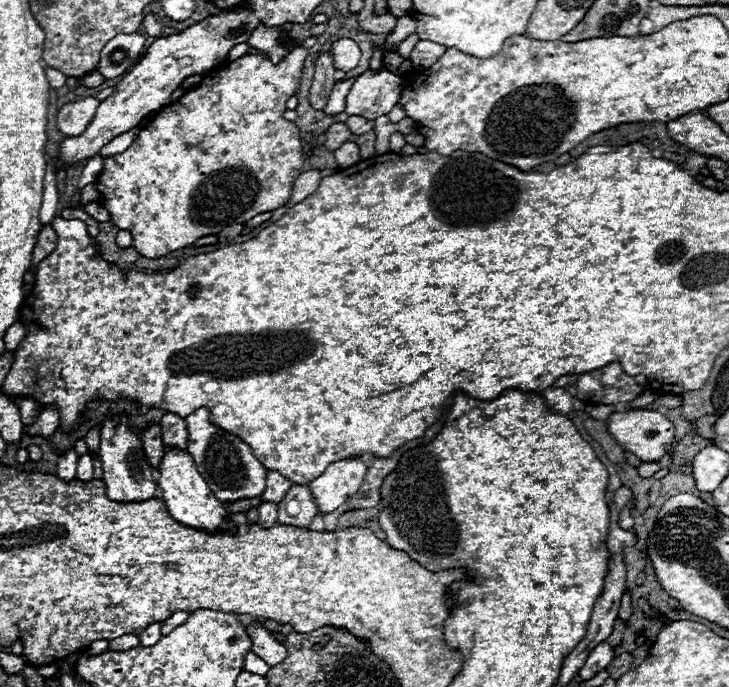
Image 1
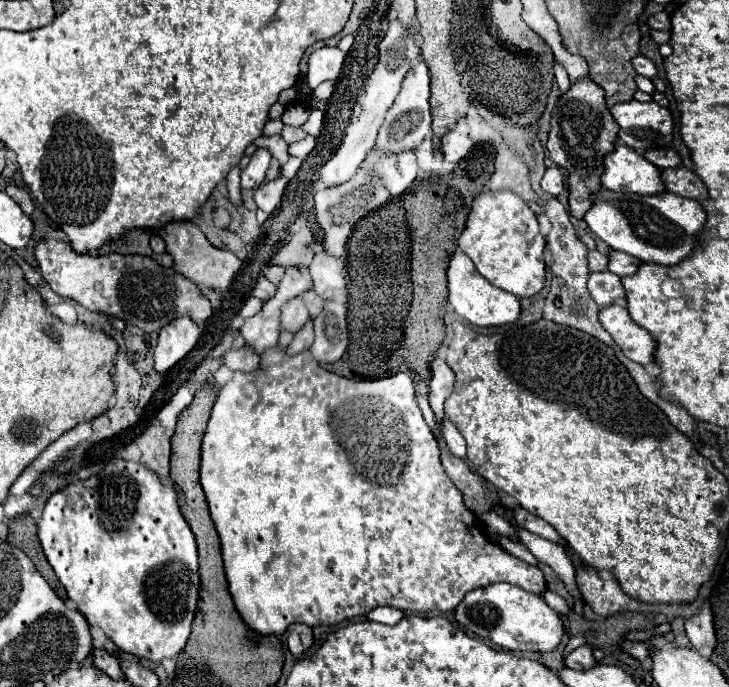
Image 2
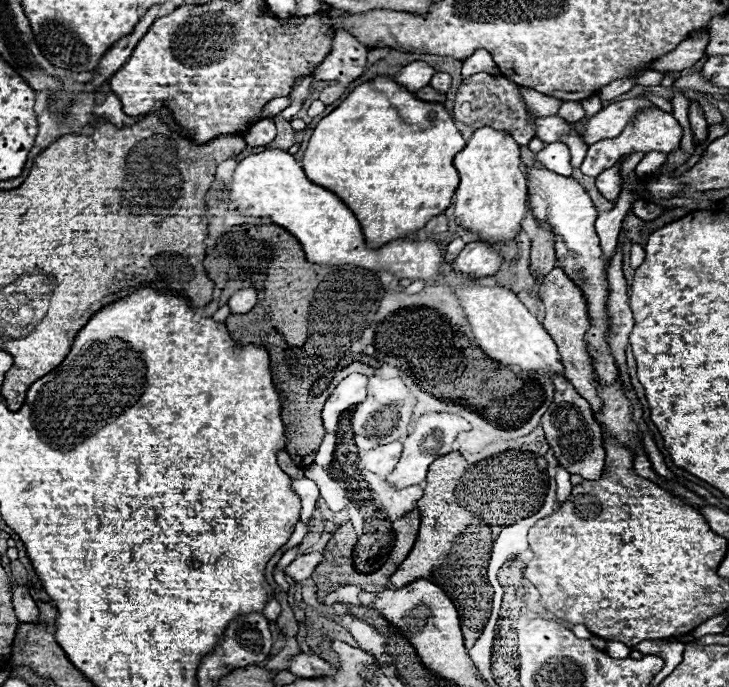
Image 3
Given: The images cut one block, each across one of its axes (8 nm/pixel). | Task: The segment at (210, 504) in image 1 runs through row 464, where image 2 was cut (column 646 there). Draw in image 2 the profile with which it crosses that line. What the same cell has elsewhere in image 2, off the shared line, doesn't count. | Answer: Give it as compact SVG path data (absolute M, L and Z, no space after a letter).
M616 144L616 150L604 158L602 185L614 192L630 192L640 196L662 194L662 170L628 146Z

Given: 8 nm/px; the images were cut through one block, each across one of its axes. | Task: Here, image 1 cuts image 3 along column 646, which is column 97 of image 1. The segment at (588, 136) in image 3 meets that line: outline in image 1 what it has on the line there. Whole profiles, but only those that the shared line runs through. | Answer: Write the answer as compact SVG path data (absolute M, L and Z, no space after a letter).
M84 98L80 102L64 104L56 114L56 124L58 124L60 132L64 132L66 136L82 134L84 128L88 126L88 122L92 120L92 116L96 114L98 104L100 104L100 100L96 100L96 98Z

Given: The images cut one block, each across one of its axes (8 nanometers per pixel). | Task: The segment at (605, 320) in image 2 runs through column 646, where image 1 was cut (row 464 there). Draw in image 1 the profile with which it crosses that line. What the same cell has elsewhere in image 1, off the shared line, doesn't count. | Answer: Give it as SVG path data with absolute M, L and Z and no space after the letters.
M360 458L334 462L320 478L310 484L310 492L320 512L328 514L342 506L348 498L358 494L360 484L364 482L366 466Z

